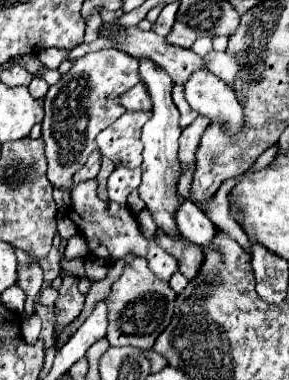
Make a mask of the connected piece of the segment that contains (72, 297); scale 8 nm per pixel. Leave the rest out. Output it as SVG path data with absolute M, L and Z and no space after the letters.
M61 270L61 278L63 278L63 284L59 288L59 298L55 302L55 308L57 308L55 334L59 334L69 322L73 322L79 316L79 310L83 310L85 306L85 294L77 290L79 278L69 274L67 270Z

